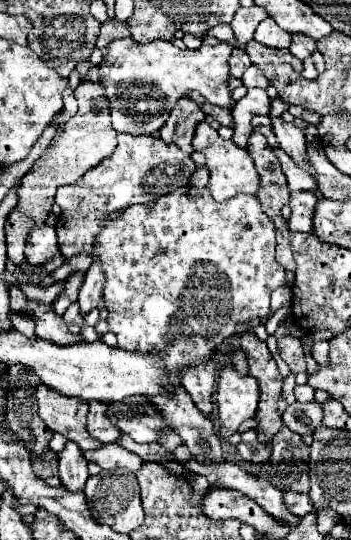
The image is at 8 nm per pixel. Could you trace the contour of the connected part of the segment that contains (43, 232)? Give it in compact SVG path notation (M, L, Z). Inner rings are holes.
M38 224L32 228L32 232L26 238L26 264L28 266L42 266L58 252L58 242L52 226Z

